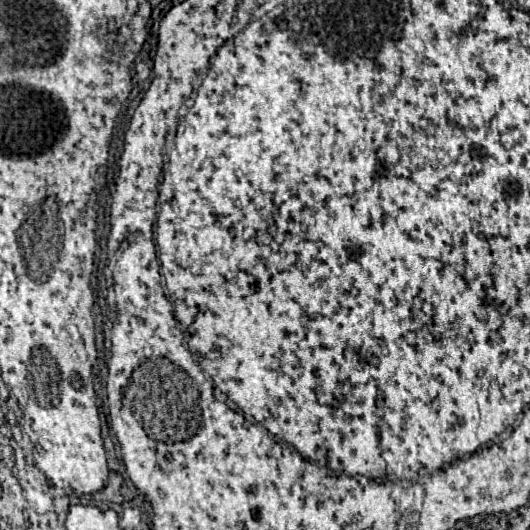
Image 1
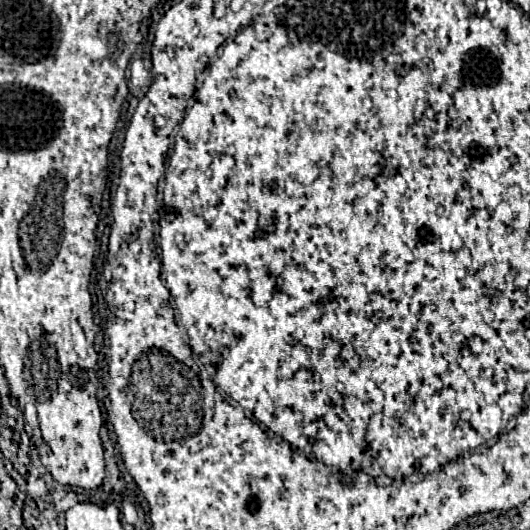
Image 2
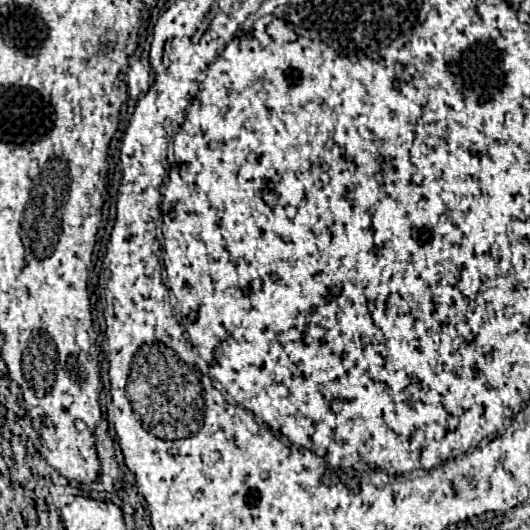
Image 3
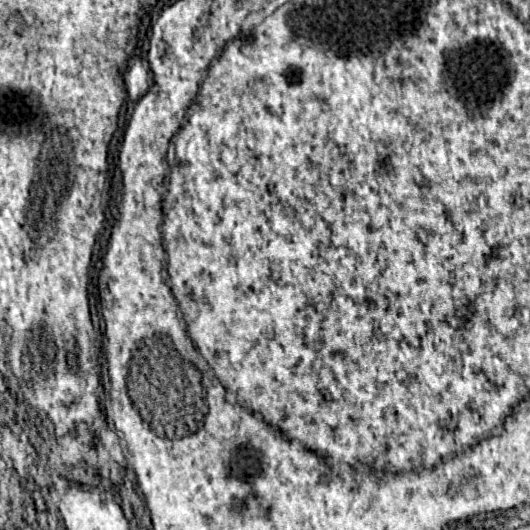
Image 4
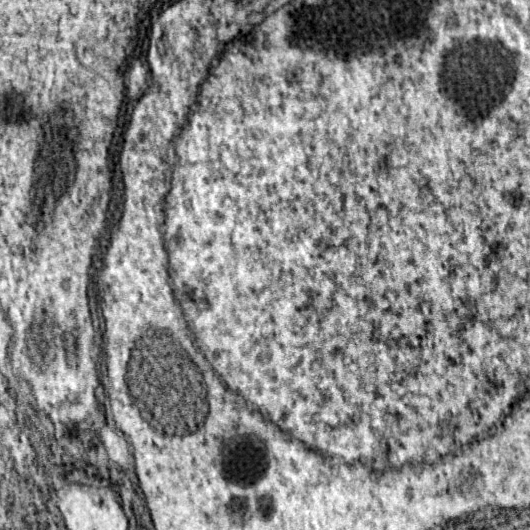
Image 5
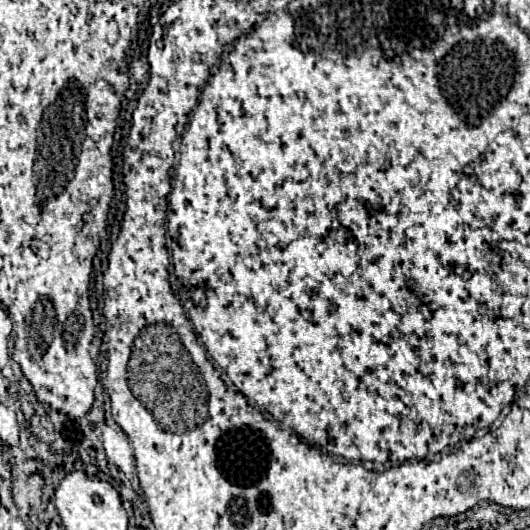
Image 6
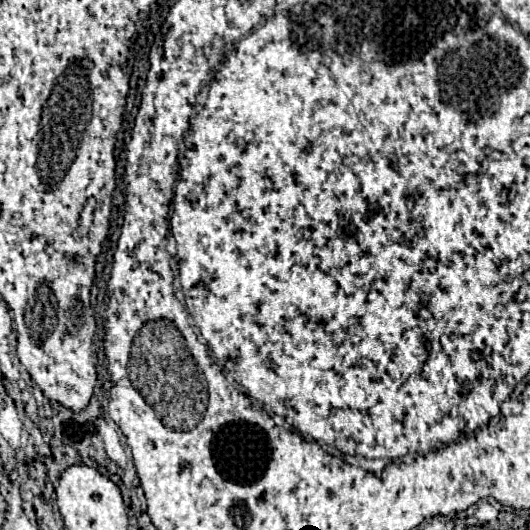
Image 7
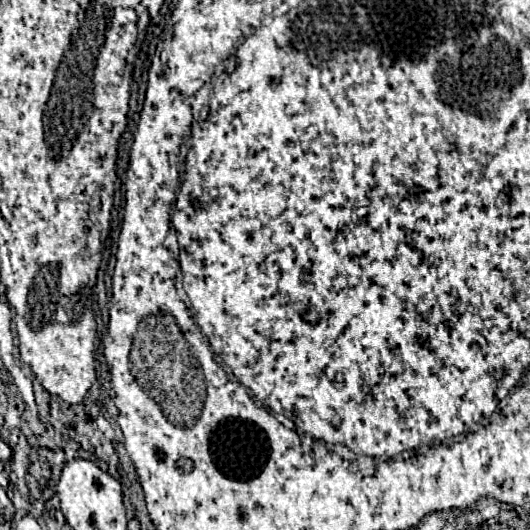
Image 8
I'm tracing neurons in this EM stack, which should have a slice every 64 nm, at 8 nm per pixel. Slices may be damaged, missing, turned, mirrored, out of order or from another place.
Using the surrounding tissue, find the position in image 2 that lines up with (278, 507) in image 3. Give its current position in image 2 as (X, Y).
(278, 507)

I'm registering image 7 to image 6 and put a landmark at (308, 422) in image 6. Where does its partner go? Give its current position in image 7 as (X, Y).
(308, 422)

